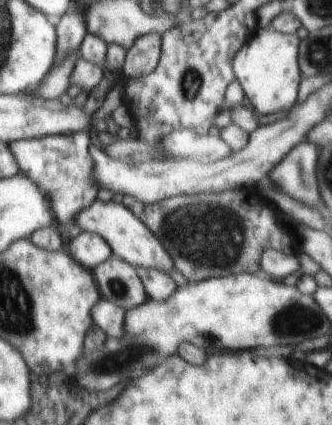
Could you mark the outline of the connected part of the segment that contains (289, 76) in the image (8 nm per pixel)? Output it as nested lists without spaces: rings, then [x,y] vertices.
[[[270,26],[258,28],[233,58],[232,66],[245,98],[264,120],[279,117],[292,109],[299,83],[297,60],[295,34],[284,34]]]

